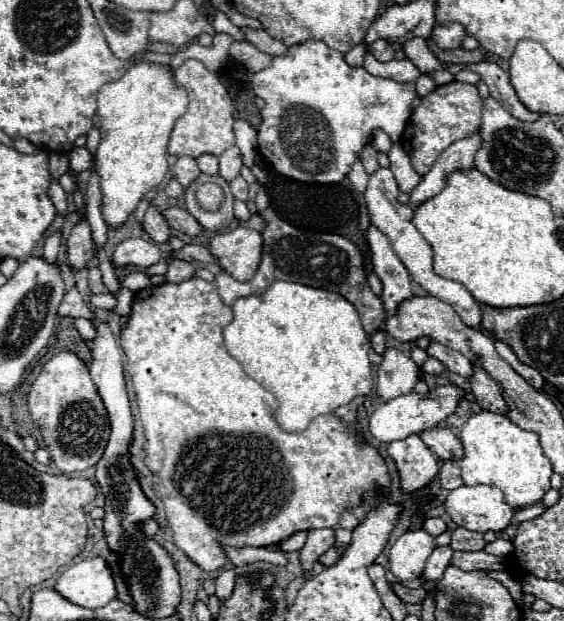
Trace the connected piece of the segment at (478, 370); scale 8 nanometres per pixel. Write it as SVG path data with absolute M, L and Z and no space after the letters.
M474 365L474 375L470 377L470 387L476 397L476 403L492 413L506 413L506 403L502 399L502 393L494 379L478 365Z

